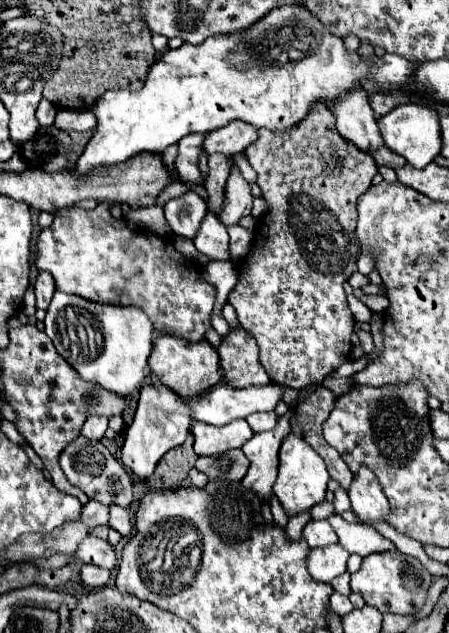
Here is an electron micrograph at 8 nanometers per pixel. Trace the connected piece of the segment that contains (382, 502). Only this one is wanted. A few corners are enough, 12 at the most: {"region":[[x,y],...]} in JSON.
{"region":[[366,466],[354,474],[348,496],[364,524],[384,520],[388,500]]}

